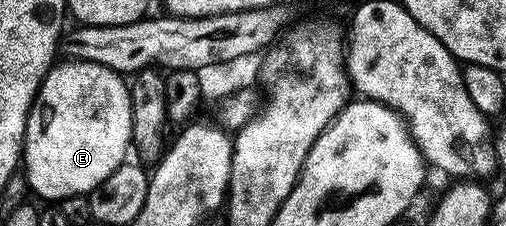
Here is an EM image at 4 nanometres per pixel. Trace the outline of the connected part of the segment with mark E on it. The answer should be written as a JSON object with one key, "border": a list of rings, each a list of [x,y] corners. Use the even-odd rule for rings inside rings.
{"border":[[[71,59],[61,60],[59,63],[53,64],[52,68],[44,76],[44,82],[40,85],[40,90],[36,92],[36,100],[32,102],[32,109],[28,113],[28,125],[24,129],[24,147],[22,150],[22,172],[28,178],[28,188],[33,194],[36,193],[46,200],[52,201],[48,203],[59,203],[64,197],[74,196],[76,194],[89,194],[98,187],[98,183],[102,183],[102,179],[106,179],[106,175],[110,175],[117,169],[119,165],[125,164],[128,153],[128,144],[133,144],[132,135],[132,101],[129,93],[129,82],[125,80],[119,73],[115,73],[110,67],[102,67],[98,63],[90,63],[89,61],[73,61]]]}

